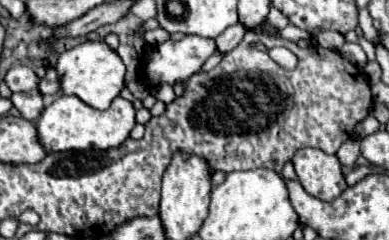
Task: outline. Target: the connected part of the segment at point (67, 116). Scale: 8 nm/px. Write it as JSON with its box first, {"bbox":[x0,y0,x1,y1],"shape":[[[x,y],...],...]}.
{"bbox":[35,95,137,151],"shape":[[[63,95],[63,97],[57,97],[49,107],[45,107],[41,117],[35,121],[39,141],[47,151],[117,149],[129,139],[135,125],[137,125],[135,107],[131,101],[123,97],[115,97],[107,111],[99,111],[83,103],[79,97]]]}

